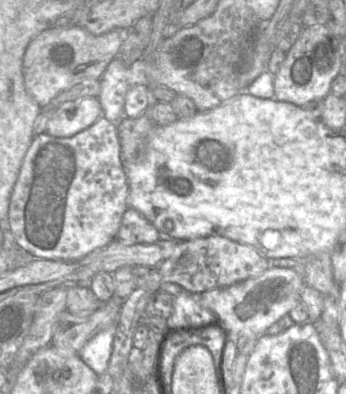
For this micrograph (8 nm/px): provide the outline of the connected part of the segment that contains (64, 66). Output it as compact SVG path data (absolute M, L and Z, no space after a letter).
M77 25L75 27L71 28L56 28L56 27L49 27L39 34L37 34L28 44L24 56L23 56L23 62L22 62L22 73L23 73L23 80L24 80L24 86L27 91L27 93L31 96L31 98L39 105L39 107L45 106L48 104L52 98L54 98L59 92L62 90L71 87L72 85L80 82L81 80L85 79L100 79L109 65L109 63L118 55L118 51L121 47L121 44L124 40L124 30L128 28L118 28L110 30L102 35L93 35L90 32L86 31L83 27Z

